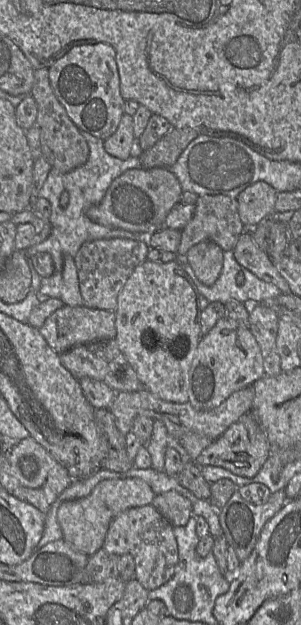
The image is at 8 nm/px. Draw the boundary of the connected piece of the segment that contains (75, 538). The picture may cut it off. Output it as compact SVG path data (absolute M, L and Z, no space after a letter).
M140 478L103 480L88 496L61 504L57 519L63 540L75 550L92 556L103 547L109 525L118 514L133 507L150 505L155 496L150 485Z

